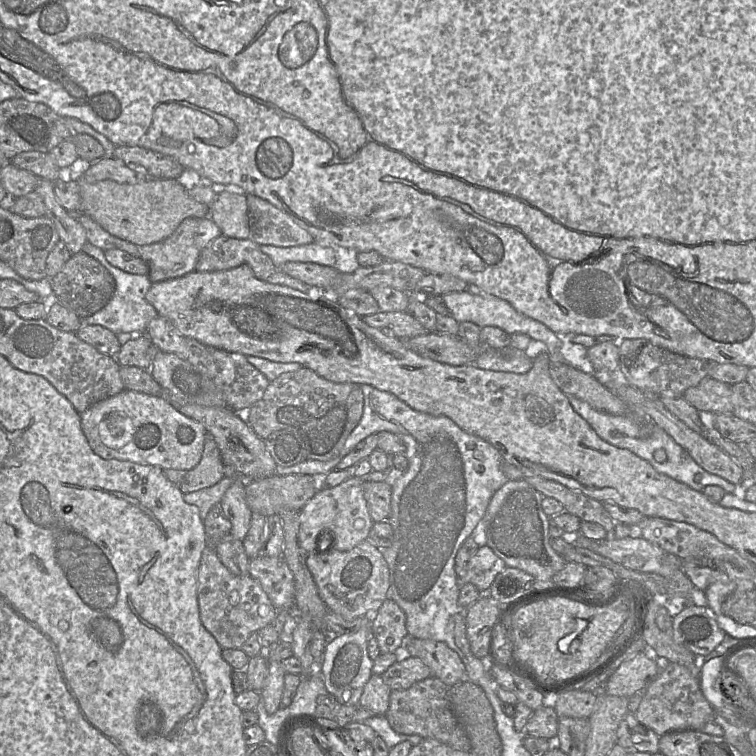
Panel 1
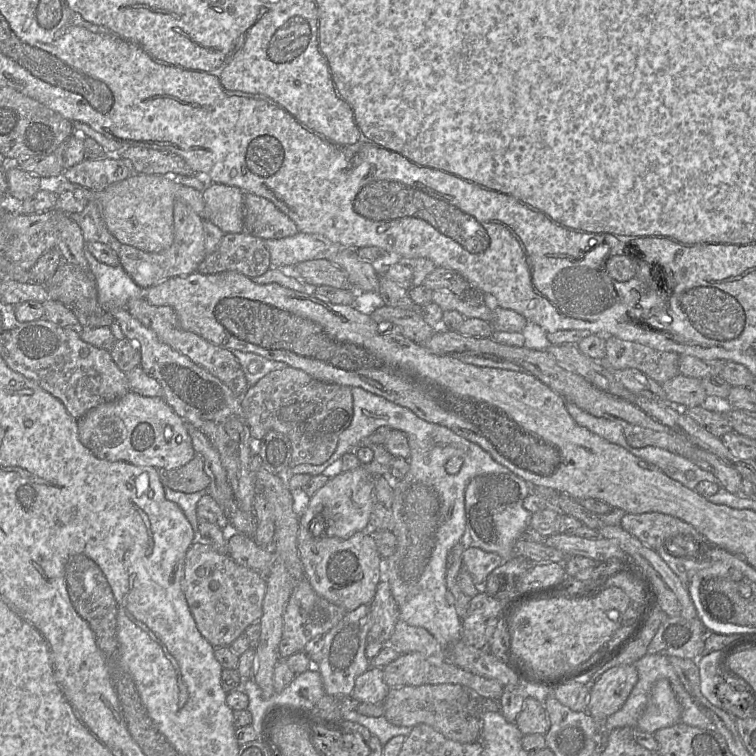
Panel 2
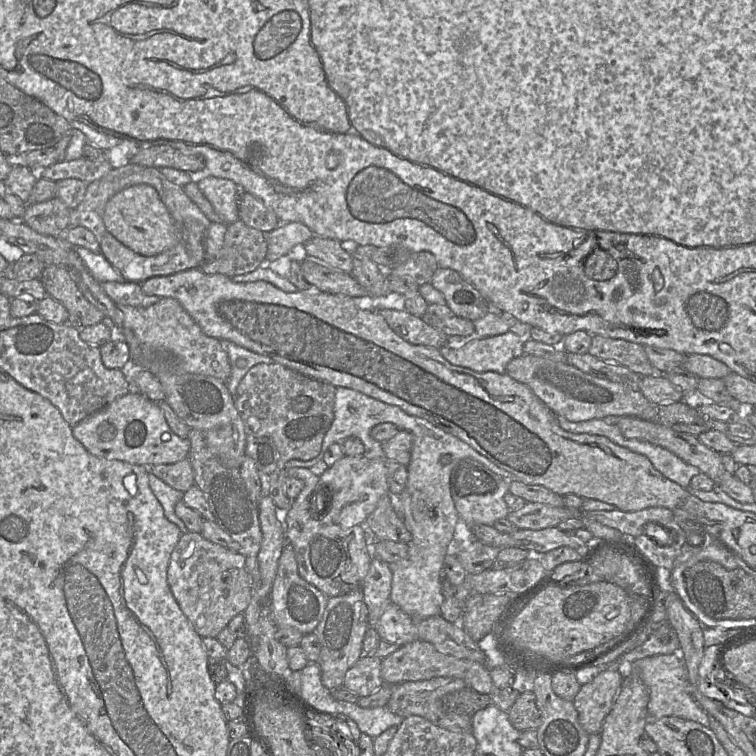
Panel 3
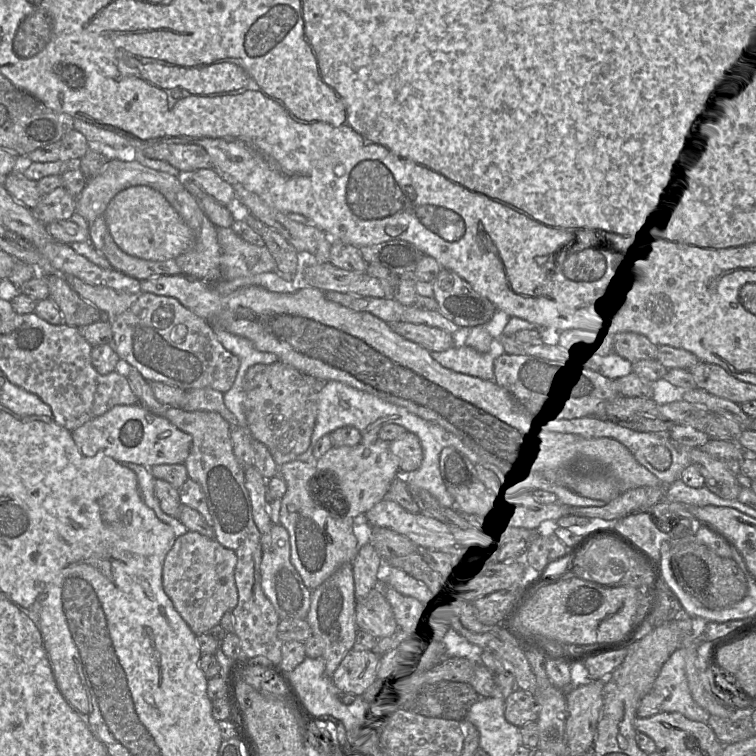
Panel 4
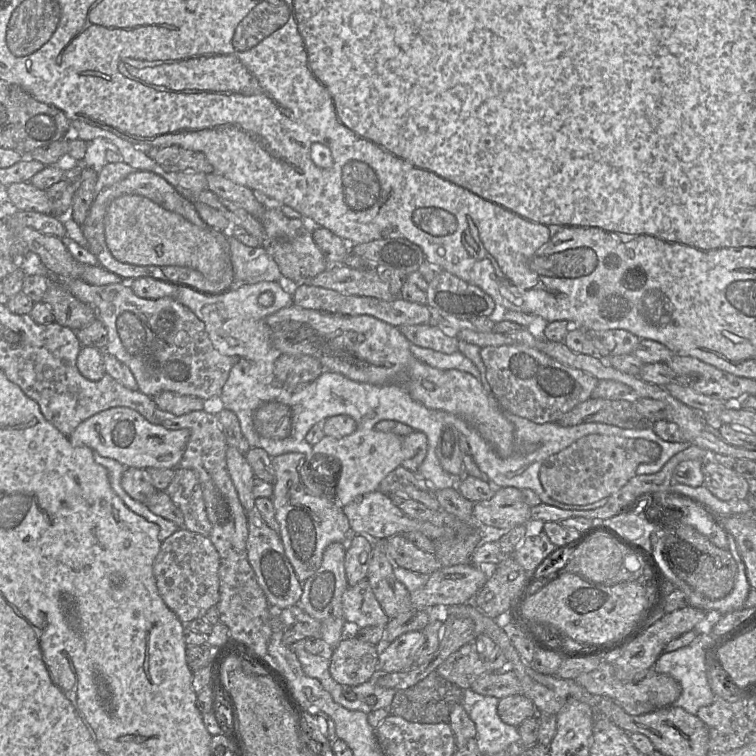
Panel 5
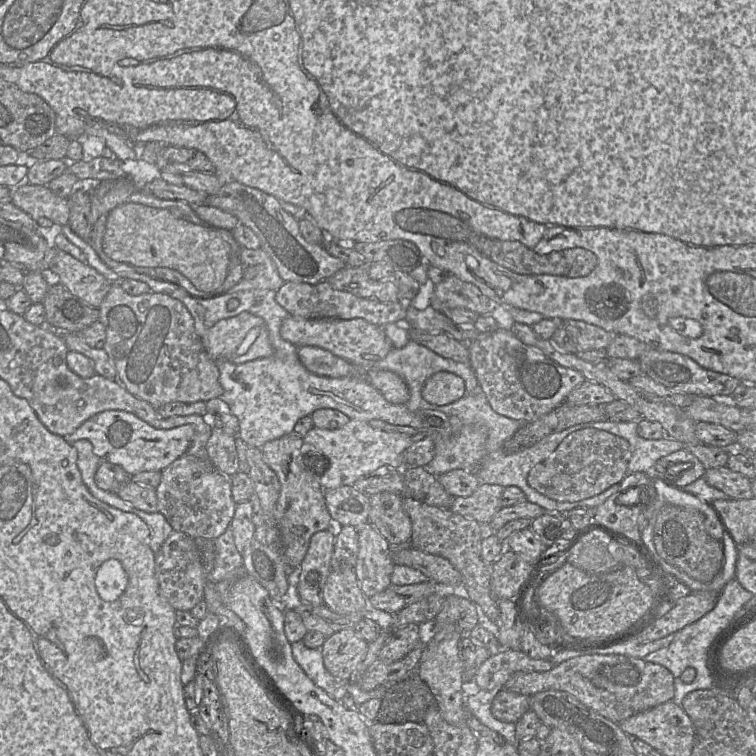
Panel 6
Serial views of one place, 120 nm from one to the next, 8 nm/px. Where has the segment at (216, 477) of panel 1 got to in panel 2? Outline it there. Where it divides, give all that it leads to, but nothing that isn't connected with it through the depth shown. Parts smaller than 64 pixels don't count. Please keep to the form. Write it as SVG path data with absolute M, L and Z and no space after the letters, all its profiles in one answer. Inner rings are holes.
M195 455L181 467L175 469L157 468L157 471L164 487L184 493L205 490L210 484L210 478L204 471L204 461L199 455Z

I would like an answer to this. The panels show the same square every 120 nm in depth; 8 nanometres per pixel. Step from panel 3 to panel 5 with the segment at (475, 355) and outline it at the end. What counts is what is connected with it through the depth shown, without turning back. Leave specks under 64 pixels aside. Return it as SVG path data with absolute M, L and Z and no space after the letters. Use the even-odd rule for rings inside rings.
M411 343L410 351L418 360L437 369L456 369L467 372L479 380L480 372L474 363L459 350L452 354L444 354L429 348L420 347Z

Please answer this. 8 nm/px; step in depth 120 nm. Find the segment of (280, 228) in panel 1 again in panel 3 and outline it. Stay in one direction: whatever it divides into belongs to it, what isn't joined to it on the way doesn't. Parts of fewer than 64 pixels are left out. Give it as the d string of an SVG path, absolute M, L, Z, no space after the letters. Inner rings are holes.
M247 192L240 194L238 215L246 225L264 233L271 232L280 224L276 214L262 200Z

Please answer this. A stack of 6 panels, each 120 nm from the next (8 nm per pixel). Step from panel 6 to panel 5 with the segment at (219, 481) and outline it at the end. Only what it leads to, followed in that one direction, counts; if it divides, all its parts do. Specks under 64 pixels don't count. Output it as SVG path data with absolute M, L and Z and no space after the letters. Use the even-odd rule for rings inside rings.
M174 468L174 477L165 492L181 510L183 528L208 537L212 526L206 513L197 473L191 469Z

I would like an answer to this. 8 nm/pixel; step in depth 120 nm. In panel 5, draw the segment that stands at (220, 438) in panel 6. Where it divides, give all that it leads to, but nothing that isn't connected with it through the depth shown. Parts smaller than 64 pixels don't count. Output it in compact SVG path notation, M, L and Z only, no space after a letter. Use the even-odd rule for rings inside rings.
M228 446L226 451L227 469L237 490L239 500L246 512L255 508L255 499L252 493L255 475L244 455L235 447Z

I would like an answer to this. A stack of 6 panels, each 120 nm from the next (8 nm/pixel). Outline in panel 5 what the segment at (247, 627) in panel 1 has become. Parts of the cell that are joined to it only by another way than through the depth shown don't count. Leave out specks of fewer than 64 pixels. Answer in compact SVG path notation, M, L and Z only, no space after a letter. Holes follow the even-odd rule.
M179 528L161 542L154 562L156 585L164 603L186 624L203 618L220 599L219 553L208 537Z

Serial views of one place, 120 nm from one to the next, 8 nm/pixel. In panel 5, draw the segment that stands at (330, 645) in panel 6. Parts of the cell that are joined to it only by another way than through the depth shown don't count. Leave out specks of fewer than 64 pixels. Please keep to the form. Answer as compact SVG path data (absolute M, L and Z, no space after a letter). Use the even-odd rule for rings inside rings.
M346 635L329 651L331 677L344 687L369 681L378 669L382 645L374 646Z

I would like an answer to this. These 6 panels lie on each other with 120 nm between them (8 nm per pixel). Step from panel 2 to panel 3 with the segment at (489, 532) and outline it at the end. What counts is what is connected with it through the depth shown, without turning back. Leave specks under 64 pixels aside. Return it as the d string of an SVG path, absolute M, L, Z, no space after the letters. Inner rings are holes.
M471 458L461 459L450 477L451 495L460 519L466 525L489 525L506 518L510 509L504 501L509 492L509 481L492 472L487 467Z

